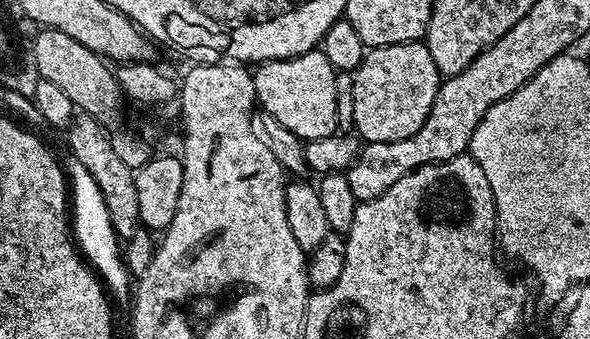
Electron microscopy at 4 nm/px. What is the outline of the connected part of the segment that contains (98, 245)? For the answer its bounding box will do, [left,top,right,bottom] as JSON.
[62,155,132,305]

